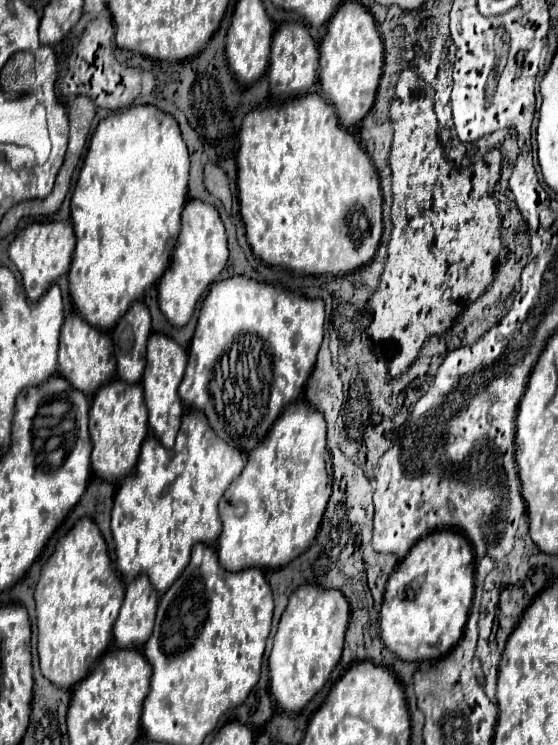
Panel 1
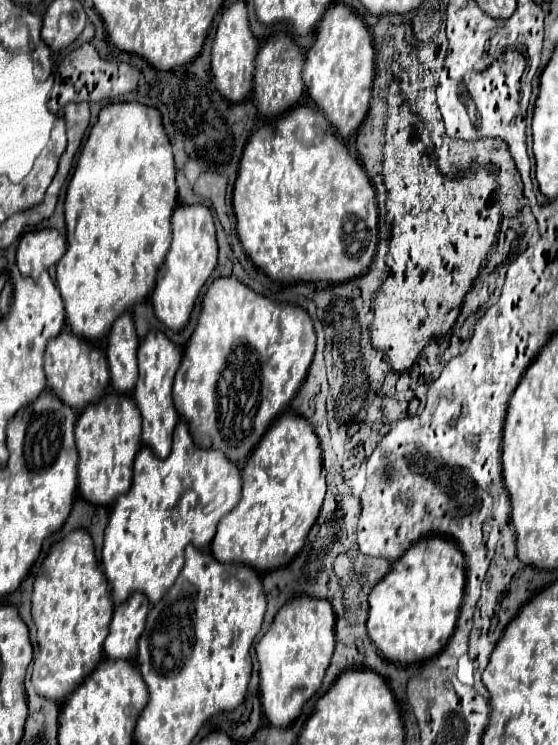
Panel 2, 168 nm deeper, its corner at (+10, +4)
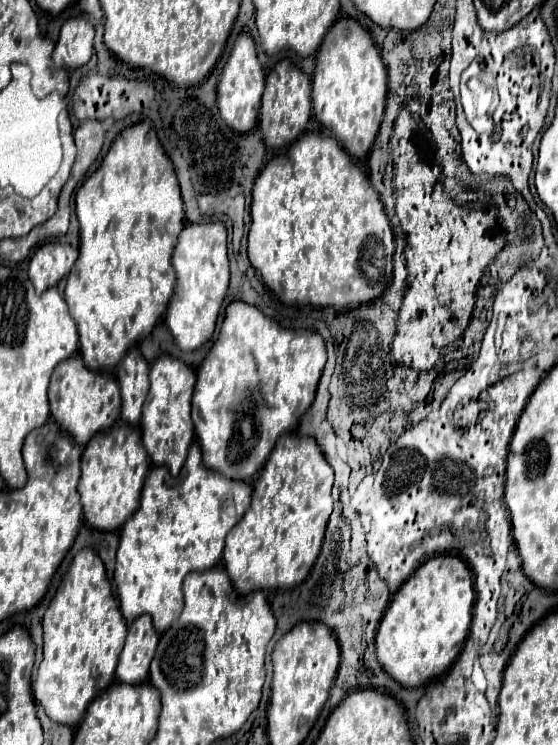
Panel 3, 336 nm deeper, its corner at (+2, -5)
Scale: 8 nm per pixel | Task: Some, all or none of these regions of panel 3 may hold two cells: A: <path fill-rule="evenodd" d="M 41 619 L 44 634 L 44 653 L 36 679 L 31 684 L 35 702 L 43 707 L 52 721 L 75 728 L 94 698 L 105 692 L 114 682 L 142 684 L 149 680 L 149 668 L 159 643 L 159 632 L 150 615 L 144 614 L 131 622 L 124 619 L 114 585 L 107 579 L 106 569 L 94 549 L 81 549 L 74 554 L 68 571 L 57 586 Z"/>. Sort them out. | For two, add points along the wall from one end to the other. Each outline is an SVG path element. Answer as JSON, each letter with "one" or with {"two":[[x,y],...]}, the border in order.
{"A":{"two":[[128,623],[126,625],[124,644],[114,669],[114,678],[116,680]]}}

